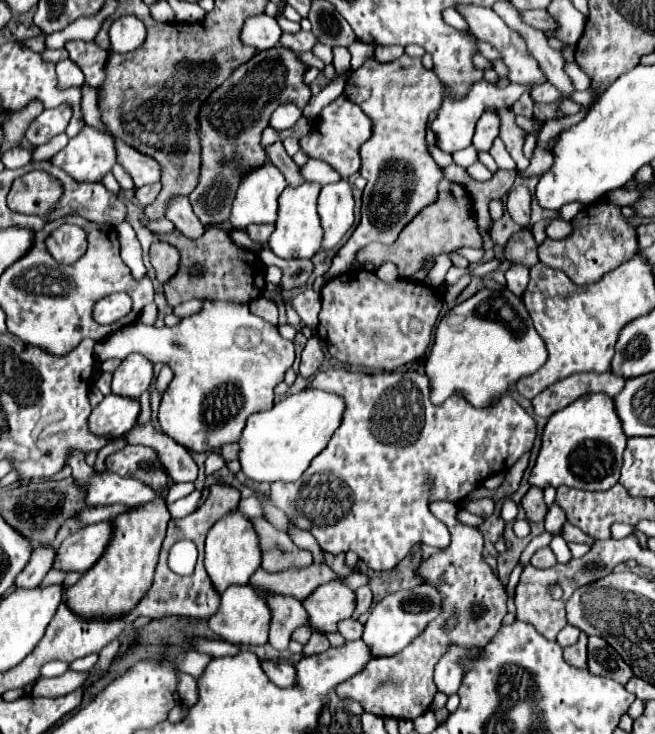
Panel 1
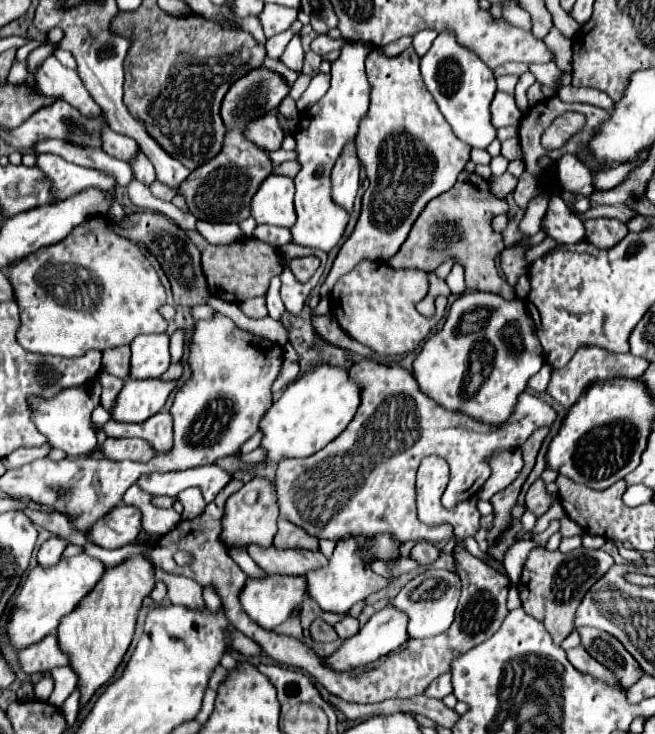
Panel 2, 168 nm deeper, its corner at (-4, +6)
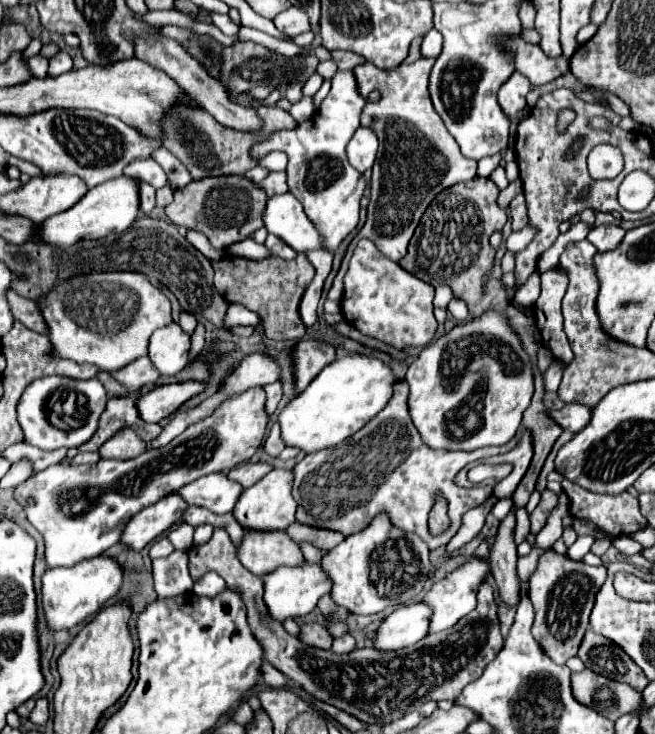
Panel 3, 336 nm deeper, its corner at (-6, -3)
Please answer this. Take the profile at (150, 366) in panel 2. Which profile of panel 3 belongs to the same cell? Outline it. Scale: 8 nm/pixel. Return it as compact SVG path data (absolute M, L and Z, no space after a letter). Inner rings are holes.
M176 323L156 329L150 337L150 359L154 361L160 375L174 375L182 371L190 357L190 335L184 333Z

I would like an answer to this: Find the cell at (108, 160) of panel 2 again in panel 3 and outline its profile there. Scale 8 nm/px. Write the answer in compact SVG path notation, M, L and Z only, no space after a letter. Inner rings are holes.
M142 183L140 189L142 189L142 211L144 215L150 215L156 207L156 189L146 183Z

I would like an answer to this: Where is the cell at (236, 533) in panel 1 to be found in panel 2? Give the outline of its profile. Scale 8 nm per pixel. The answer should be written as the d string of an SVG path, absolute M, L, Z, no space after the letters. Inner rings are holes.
M252 478L226 500L220 540L226 546L228 554L232 550L246 550L252 544L268 548L272 546L272 540L278 530L276 522L278 522L278 508L276 508L276 494L272 482L266 478Z

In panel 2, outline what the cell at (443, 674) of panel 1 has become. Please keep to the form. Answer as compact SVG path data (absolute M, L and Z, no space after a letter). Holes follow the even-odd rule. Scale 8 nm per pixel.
M444 672L444 674L440 674L430 686L428 686L428 690L424 692L426 696L432 696L432 698L444 698L446 694L452 694L452 674L450 672Z

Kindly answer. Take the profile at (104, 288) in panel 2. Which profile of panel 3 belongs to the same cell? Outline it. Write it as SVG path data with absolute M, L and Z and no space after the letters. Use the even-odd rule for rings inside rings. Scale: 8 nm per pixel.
M90 273L74 277L66 283L62 283L56 291L50 291L44 301L40 303L42 315L46 317L48 325L48 337L54 345L54 351L58 357L66 357L78 363L92 363L102 371L118 371L126 367L130 361L136 361L138 357L148 355L148 339L158 329L172 321L170 315L170 301L168 297L154 287L146 275L142 273Z

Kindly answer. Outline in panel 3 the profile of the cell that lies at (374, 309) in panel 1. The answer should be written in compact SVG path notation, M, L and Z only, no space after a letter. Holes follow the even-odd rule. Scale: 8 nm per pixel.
M360 239L350 259L344 277L342 313L348 323L370 337L384 339L398 349L424 347L436 333L434 319L434 287L426 285L412 273L404 271L396 261L390 261L370 239Z

